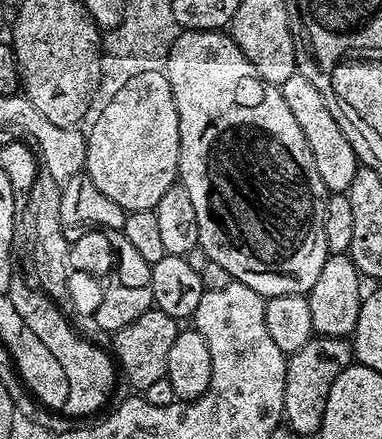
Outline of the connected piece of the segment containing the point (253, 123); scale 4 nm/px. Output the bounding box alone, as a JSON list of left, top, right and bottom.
[166,29,330,299]

